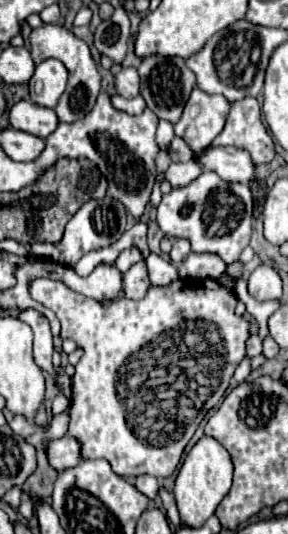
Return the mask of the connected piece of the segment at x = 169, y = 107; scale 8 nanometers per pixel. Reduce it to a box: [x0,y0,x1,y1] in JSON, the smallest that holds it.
[138,56,196,124]

